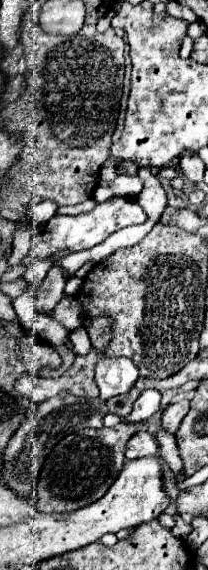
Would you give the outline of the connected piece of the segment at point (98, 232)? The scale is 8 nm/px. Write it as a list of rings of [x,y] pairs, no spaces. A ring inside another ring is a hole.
[[[113,198],[107,202],[101,202],[95,206],[95,210],[87,212],[87,214],[79,214],[79,216],[61,216],[55,214],[43,228],[41,236],[33,242],[31,248],[31,256],[33,258],[45,258],[55,254],[61,248],[69,248],[69,250],[89,250],[97,244],[101,244],[109,234],[127,228],[127,226],[135,226],[135,224],[143,224],[147,220],[145,210],[129,198]]]

